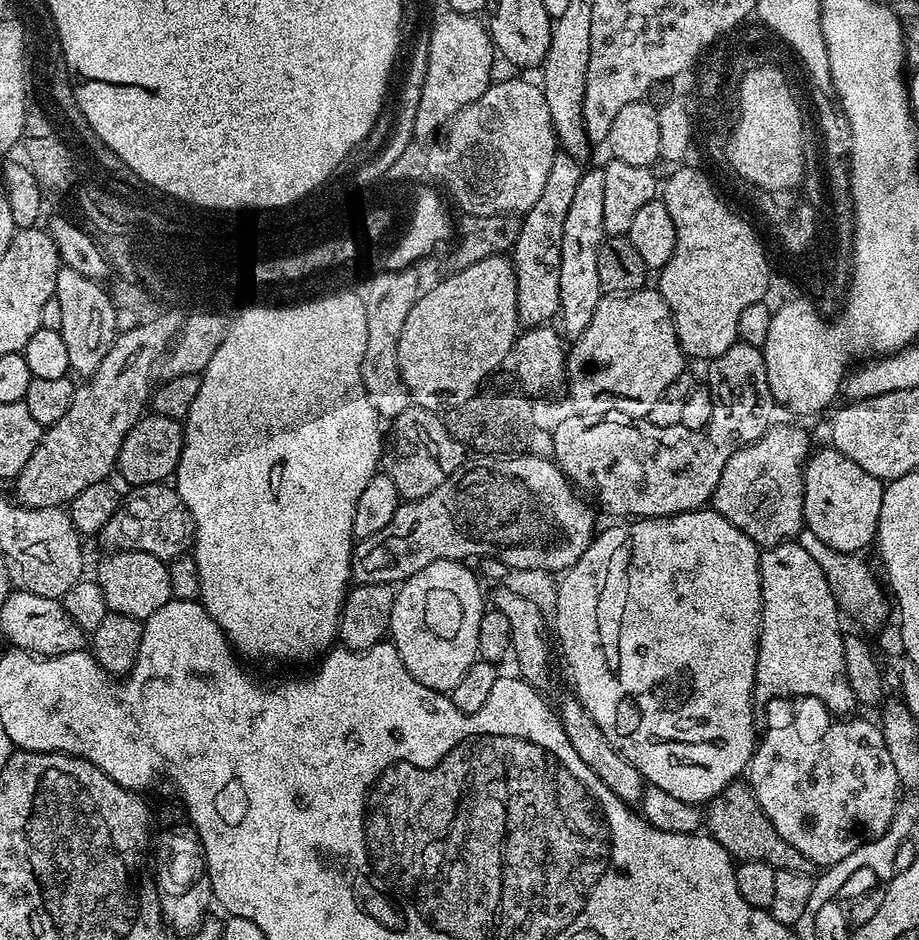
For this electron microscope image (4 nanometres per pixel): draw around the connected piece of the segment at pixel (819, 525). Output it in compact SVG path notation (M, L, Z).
M826 446L821 452L813 451L808 457L808 463L804 465L804 522L807 531L818 534L818 538L822 538L826 546L839 552L863 553L863 548L867 544L871 545L876 538L884 486L885 481L862 470L856 462L851 461L833 446Z

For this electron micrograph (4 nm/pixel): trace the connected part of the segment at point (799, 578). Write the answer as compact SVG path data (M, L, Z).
M787 540L785 544L779 544L773 548L761 551L760 554L760 585L762 585L762 602L760 603L760 645L758 646L758 658L756 659L756 694L755 699L767 702L777 698L795 698L798 696L813 696L822 701L833 714L848 714L852 707L857 707L857 700L851 692L850 682L847 681L846 665L843 657L843 640L845 633L840 632L841 613L830 586L826 582L826 574L822 574L822 566L802 550L802 546L796 540Z

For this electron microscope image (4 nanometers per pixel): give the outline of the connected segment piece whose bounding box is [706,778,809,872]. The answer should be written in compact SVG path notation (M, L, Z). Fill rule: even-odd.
M743 779L733 780L714 799L708 801L706 832L732 855L733 861L766 862L777 870L795 872L804 872L809 867L807 858L798 854L798 850L794 850L794 846L790 846L790 842L786 842L786 838L774 830L774 822L766 818L762 806L758 806L758 798L754 798L752 787Z

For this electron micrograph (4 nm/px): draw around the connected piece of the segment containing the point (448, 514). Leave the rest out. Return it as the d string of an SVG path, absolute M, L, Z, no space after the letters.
M473 455L465 459L454 470L454 474L450 474L446 482L438 486L438 490L430 490L430 494L417 500L404 500L398 506L394 518L390 518L386 530L378 530L378 534L370 534L370 538L355 541L352 549L352 580L356 584L396 586L418 574L418 570L430 566L430 562L463 561L468 558L464 556L500 559L509 570L516 571L517 568L520 572L560 574L572 568L574 562L586 554L594 539L593 505L574 491L555 460L547 455L530 455Z

